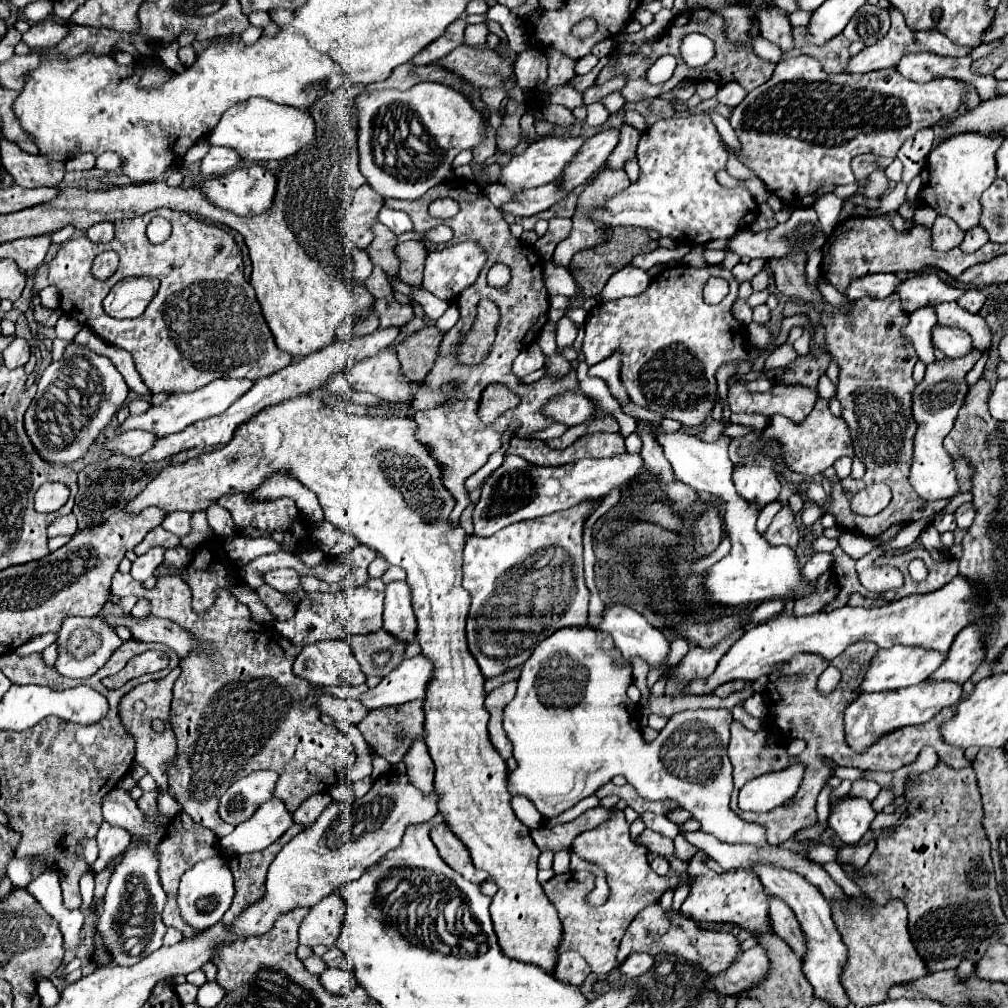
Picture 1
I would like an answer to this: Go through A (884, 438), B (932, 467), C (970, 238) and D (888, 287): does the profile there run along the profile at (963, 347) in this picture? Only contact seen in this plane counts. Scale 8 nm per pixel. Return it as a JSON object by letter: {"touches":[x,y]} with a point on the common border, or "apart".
{"A":"apart","B":{"touches":[959,356]},"C":"apart","D":"apart"}

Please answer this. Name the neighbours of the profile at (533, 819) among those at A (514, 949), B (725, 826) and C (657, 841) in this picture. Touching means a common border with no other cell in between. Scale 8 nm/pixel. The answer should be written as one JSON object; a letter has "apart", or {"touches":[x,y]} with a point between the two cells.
{"A":{"touches":[516,816]},"B":{"touches":[531,802]},"C":"apart"}

